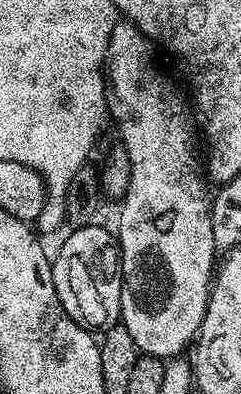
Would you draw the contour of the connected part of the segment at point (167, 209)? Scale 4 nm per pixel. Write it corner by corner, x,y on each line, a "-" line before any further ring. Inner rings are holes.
119,21
115,27
117,35
111,33
111,41
113,47
108,47
105,54
105,96
107,97
107,105
109,106
110,116
115,120
117,118
117,131
121,134
119,139
120,146
127,149
127,153
131,157
131,185
127,189
124,199
120,200
121,220
115,226
115,238
119,244
121,253
121,321
120,326
127,329
127,333
131,333
131,341
135,341
138,352
141,355
154,355
163,360
170,360
182,354
181,350
185,346
188,348
190,344
197,338
197,332
201,329
201,322
205,316
205,310
209,304
209,289
212,278
215,274
215,259
218,256
217,246
215,245
215,237
211,233
211,191
205,188
206,180
203,178
202,164
197,163
197,151
193,148
193,127
195,131
195,119
191,114
190,104
183,96
177,92
175,84
171,83
161,72
158,71
151,50
152,44
144,34
133,23
128,21

